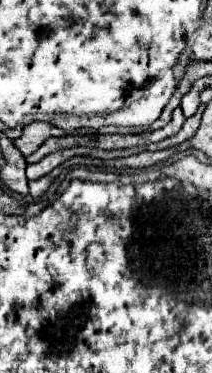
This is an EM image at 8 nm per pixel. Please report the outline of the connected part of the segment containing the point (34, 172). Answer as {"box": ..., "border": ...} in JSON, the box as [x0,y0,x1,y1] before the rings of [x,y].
{"box":[27,149,71,179],"border":[[[59,149],[59,151],[55,151],[55,153],[47,155],[43,161],[39,161],[39,163],[35,163],[35,165],[27,165],[27,179],[39,179],[39,177],[51,173],[57,165],[61,165],[61,163],[67,161],[69,157],[71,157],[69,149]]]}

